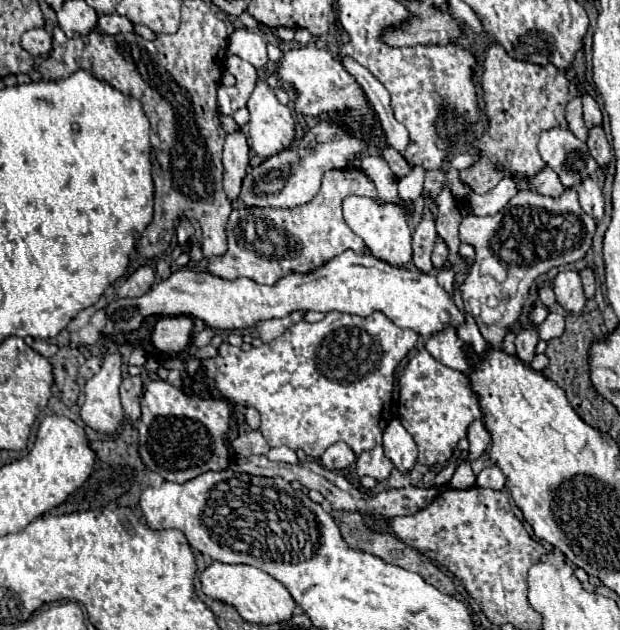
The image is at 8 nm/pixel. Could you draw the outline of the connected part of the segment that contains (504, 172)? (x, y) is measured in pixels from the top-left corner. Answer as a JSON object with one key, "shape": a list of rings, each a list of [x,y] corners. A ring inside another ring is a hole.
{"shape":[[[489,43],[483,51],[483,75],[481,75],[481,87],[483,87],[483,101],[485,101],[485,117],[487,117],[487,131],[479,137],[469,141],[471,147],[477,149],[477,161],[459,173],[461,181],[475,193],[483,195],[491,191],[503,177],[511,179],[525,179],[535,177],[537,171],[546,167],[539,151],[537,143],[543,131],[553,127],[567,127],[565,121],[565,105],[577,97],[577,87],[565,77],[563,71],[555,69],[553,65],[539,67],[525,61],[515,61],[506,53],[499,43]]]}

